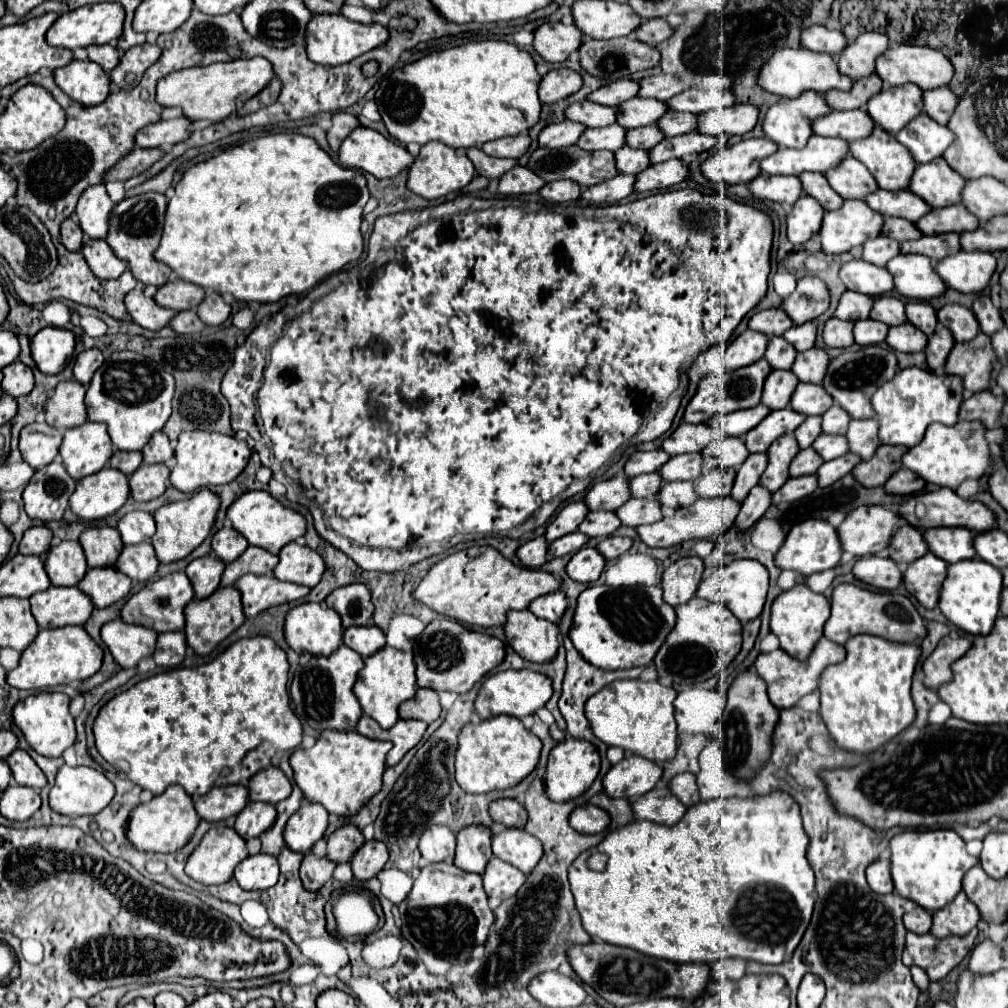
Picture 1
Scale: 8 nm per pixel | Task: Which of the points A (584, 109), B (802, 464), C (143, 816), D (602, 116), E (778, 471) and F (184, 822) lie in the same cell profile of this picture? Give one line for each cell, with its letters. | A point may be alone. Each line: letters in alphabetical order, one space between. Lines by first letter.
A D
B
C F
E

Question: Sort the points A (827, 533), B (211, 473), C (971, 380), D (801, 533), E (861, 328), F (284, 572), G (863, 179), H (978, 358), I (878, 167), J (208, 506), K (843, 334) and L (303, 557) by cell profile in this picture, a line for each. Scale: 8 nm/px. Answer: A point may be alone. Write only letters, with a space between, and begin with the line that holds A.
A D
B
C H
E
F L
G
I
J
K

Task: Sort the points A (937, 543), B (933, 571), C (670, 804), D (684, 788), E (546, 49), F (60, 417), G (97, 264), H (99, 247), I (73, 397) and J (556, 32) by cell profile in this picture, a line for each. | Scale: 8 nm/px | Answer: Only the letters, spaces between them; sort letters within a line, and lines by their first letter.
A
B
C
D
E J
F I
G H

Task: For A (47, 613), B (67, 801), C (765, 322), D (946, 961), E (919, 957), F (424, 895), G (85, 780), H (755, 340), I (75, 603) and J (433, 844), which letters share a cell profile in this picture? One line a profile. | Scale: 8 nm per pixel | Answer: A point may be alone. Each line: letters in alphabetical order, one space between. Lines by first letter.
A I
B G
C
D E
F
H
J

